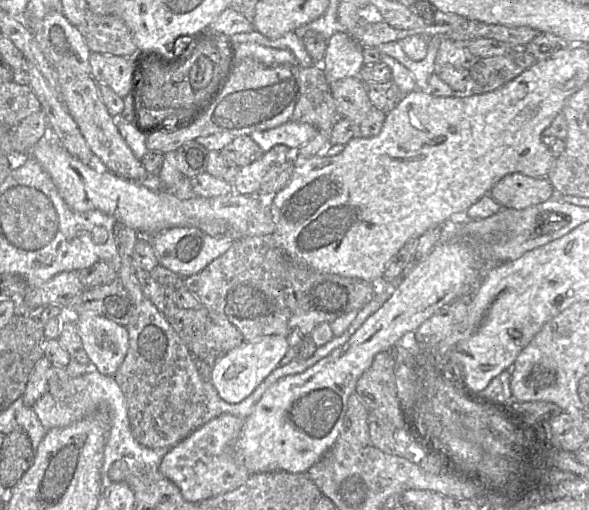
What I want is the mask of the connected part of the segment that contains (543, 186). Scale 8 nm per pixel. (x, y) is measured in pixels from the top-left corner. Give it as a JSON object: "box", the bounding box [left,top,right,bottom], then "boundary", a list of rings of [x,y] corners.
{"box":[489,173,555,209],"boundary":[[[511,173],[500,179],[489,194],[502,208],[525,209],[549,200],[555,190],[548,178]]]}

